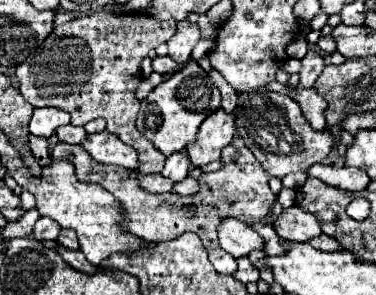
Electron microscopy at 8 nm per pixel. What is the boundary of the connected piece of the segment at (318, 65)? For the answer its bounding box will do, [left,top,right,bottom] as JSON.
[300,50,324,88]

